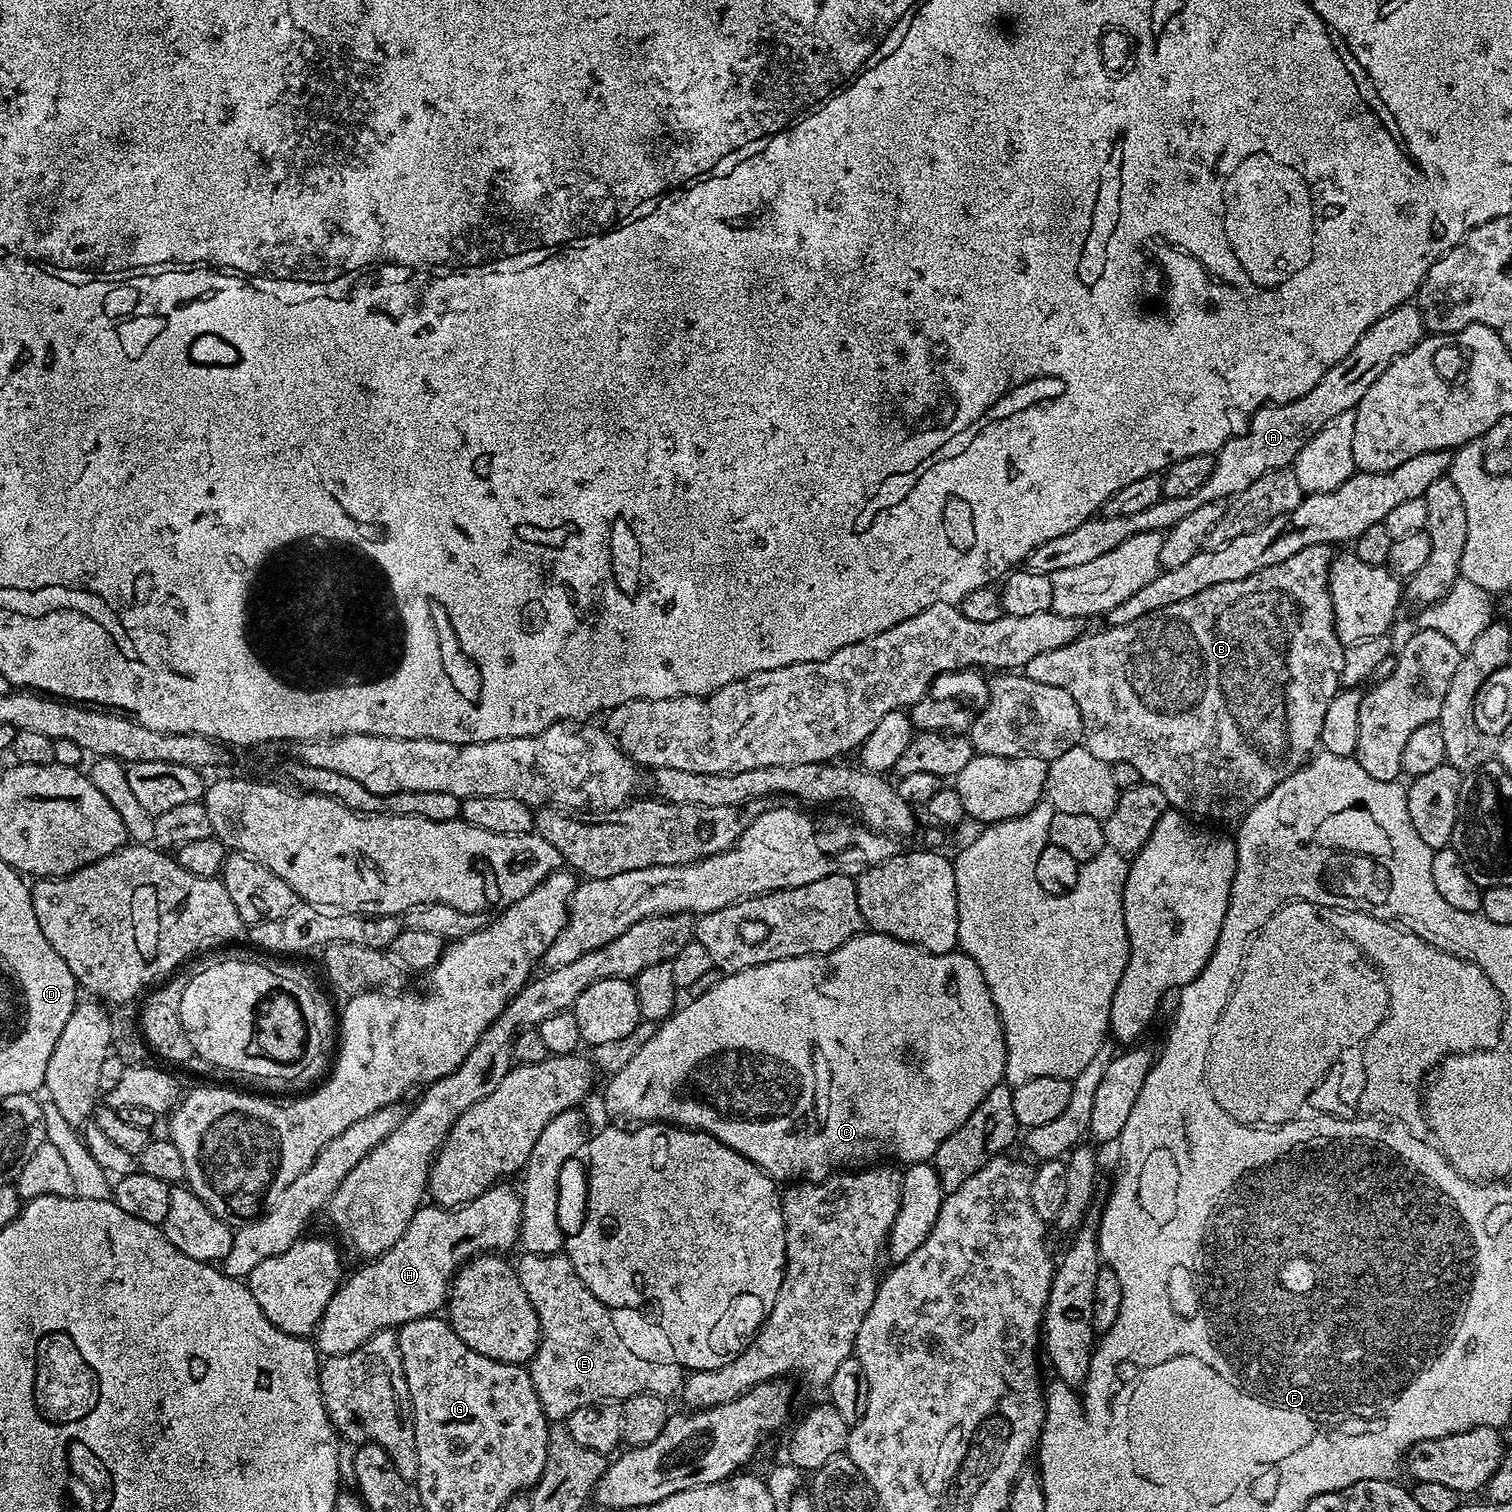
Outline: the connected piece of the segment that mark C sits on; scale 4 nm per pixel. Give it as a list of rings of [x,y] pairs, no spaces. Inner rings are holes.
[[[869,931],[867,934],[861,934],[855,936],[852,940],[847,940],[840,948],[835,948],[833,952],[826,952],[822,956],[799,956],[798,958],[775,960],[774,962],[766,962],[753,968],[747,968],[741,972],[724,974],[719,978],[721,980],[713,988],[706,989],[697,1000],[690,1001],[685,1008],[684,1005],[677,1007],[676,1011],[657,1027],[660,1029],[641,1048],[639,1045],[633,1051],[630,1062],[627,1062],[622,1070],[618,1070],[617,1073],[607,1077],[608,1085],[604,1088],[604,1108],[610,1115],[617,1116],[620,1119],[617,1121],[659,1122],[661,1124],[671,1124],[678,1128],[690,1128],[694,1132],[709,1132],[711,1136],[718,1138],[723,1144],[730,1146],[750,1162],[754,1162],[766,1175],[777,1182],[815,1182],[827,1180],[837,1170],[848,1170],[853,1166],[871,1165],[873,1162],[879,1161],[876,1160],[879,1156],[889,1156],[892,1160],[901,1160],[901,1165],[904,1166],[931,1161],[935,1157],[938,1146],[942,1146],[945,1138],[950,1134],[954,1134],[954,1130],[958,1130],[958,1126],[962,1126],[962,1122],[966,1122],[966,1118],[970,1118],[970,1114],[974,1114],[974,1110],[982,1102],[982,1098],[986,1098],[986,1094],[990,1094],[990,1090],[994,1090],[994,1086],[998,1086],[1004,1080],[1006,1042],[1004,1041],[1000,1015],[994,1006],[991,994],[988,993],[986,978],[982,978],[982,970],[978,970],[978,962],[974,962],[974,958],[970,958],[965,952],[957,950],[946,954],[934,954],[933,952],[927,952],[924,948],[916,947],[915,944],[895,940],[893,936],[883,936],[881,932]]]

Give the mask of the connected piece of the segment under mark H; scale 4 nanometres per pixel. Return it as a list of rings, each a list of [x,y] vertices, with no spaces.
[[[497,1182],[471,1204],[458,1208],[417,1208],[402,1238],[337,1288],[316,1326],[317,1349],[325,1357],[341,1356],[358,1350],[362,1342],[382,1328],[395,1329],[419,1316],[439,1313],[445,1307],[452,1278],[461,1264],[475,1254],[504,1254],[507,1248],[517,1247],[523,1218],[522,1196],[506,1185]]]

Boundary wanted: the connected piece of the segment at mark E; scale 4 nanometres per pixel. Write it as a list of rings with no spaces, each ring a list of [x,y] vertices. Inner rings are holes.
[[[524,1252],[521,1257],[521,1260],[515,1261],[514,1264],[516,1276],[522,1282],[522,1290],[526,1290],[540,1323],[540,1345],[537,1346],[530,1361],[530,1371],[536,1393],[549,1421],[567,1421],[568,1416],[574,1414],[574,1410],[585,1408],[587,1404],[606,1400],[623,1402],[629,1396],[643,1392],[672,1398],[675,1392],[677,1395],[683,1389],[686,1379],[685,1369],[637,1359],[620,1343],[616,1332],[612,1331],[611,1322],[609,1324],[596,1324],[592,1320],[580,1320],[580,1316],[584,1314],[584,1308],[590,1306],[590,1302],[594,1302],[594,1294],[590,1290],[586,1290],[586,1282],[582,1282],[582,1278],[578,1278],[578,1274],[572,1263],[568,1261],[567,1255],[543,1256],[533,1252]]]

